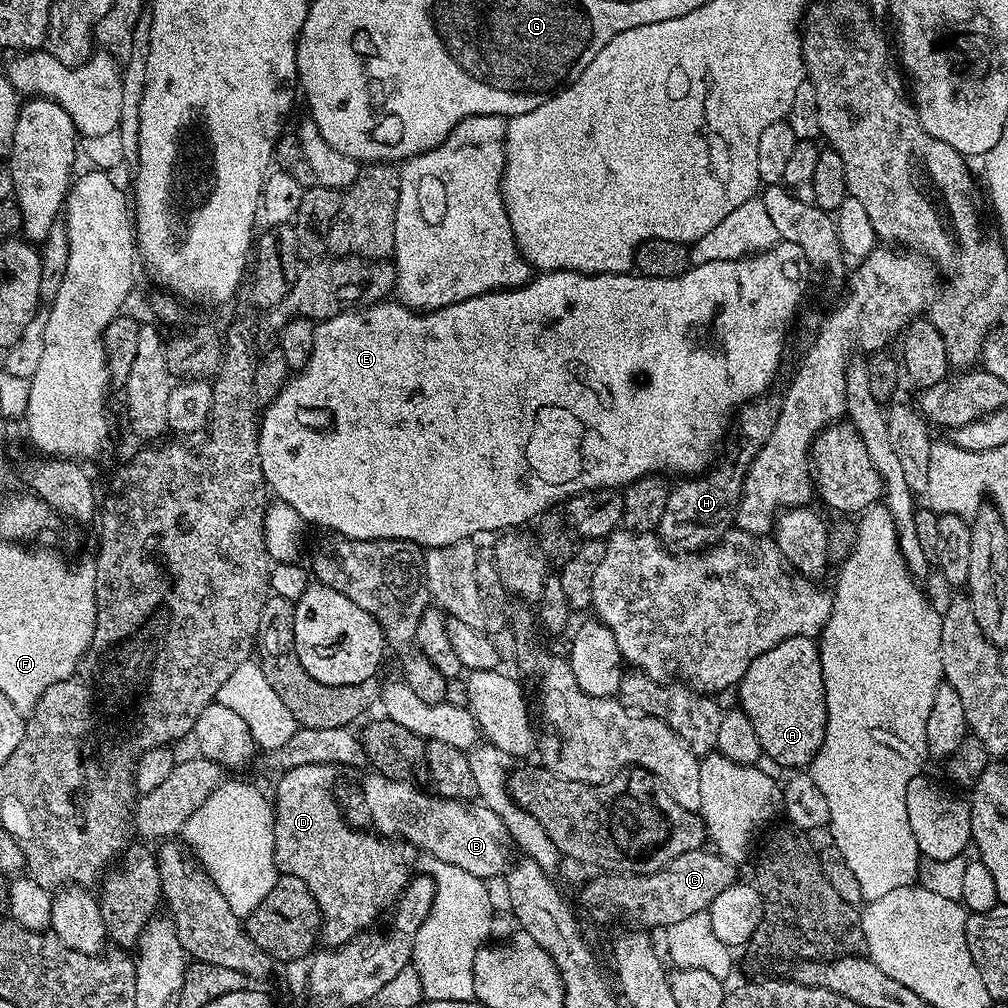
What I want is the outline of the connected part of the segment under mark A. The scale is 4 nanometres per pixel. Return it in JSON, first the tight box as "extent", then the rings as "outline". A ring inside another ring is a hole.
{"extent":[738,636,826,770],"outline":[[[799,636],[778,642],[746,670],[738,685],[739,711],[745,712],[758,734],[761,753],[788,770],[804,770],[826,738],[826,694],[822,682],[820,645],[813,637]]]}

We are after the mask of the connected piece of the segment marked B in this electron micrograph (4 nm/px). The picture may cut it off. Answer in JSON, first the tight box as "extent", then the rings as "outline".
{"extent":[360,774,506,881],"outline":[[[371,774],[360,784],[360,800],[364,803],[364,812],[368,815],[368,820],[373,824],[379,835],[391,838],[393,841],[401,842],[405,840],[408,844],[413,844],[426,856],[433,856],[442,862],[450,862],[450,866],[459,866],[462,870],[467,870],[469,874],[474,874],[479,880],[491,881],[491,876],[496,876],[505,871],[504,864],[504,844],[506,845],[506,831],[501,813],[497,809],[488,809],[483,806],[477,807],[477,812],[471,807],[471,803],[463,800],[446,800],[442,796],[433,794],[431,791],[423,792],[416,784],[407,784],[391,780],[379,774]]]}

